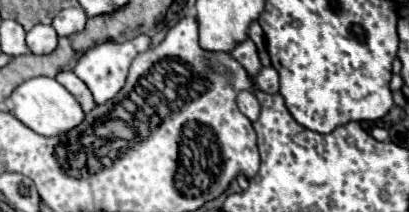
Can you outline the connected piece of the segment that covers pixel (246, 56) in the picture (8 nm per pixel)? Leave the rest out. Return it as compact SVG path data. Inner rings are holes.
M251 38L239 42L239 44L231 50L231 56L233 56L237 62L241 62L241 66L245 66L245 70L247 70L249 74L255 74L255 72L261 70L259 58L257 58L257 48L255 48L255 44L253 44Z

